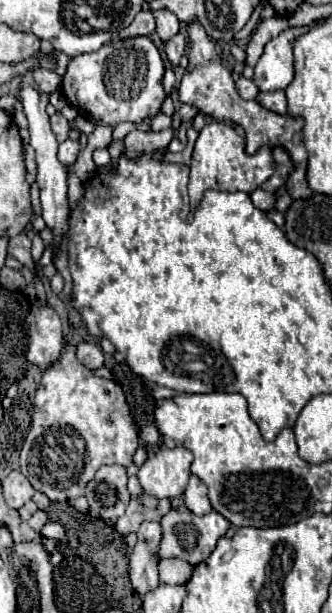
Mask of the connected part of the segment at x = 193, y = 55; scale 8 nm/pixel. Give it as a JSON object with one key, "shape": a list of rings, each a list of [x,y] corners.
{"shape":[[[190,23],[188,25],[190,31],[190,45],[186,45],[186,53],[188,53],[188,69],[178,85],[178,99],[182,103],[194,105],[198,111],[214,117],[214,119],[230,119],[236,125],[242,125],[246,131],[246,153],[256,153],[262,145],[282,145],[292,161],[296,163],[296,171],[292,173],[292,177],[288,177],[288,191],[294,199],[298,197],[308,197],[312,191],[306,183],[306,149],[302,143],[302,127],[304,127],[304,119],[302,117],[292,117],[292,115],[278,115],[266,107],[262,107],[258,101],[246,101],[238,95],[236,85],[232,81],[232,75],[228,69],[224,69],[224,65],[220,63],[220,57],[214,49],[214,43],[210,41],[210,37],[206,35],[206,31],[202,29],[202,25],[198,23]]]}

